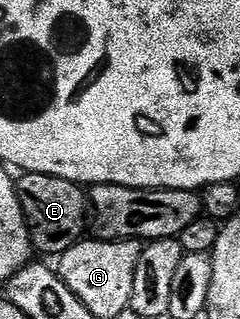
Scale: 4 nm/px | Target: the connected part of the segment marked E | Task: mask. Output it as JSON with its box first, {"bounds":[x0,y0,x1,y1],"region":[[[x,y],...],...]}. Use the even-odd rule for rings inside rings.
{"bounds":[16,175,90,257],"region":[[[49,175],[19,176],[16,192],[24,210],[24,218],[28,220],[28,232],[32,234],[32,245],[37,252],[59,257],[85,238],[84,226],[90,223],[90,199],[85,188],[78,183],[71,183],[62,177]]]}

